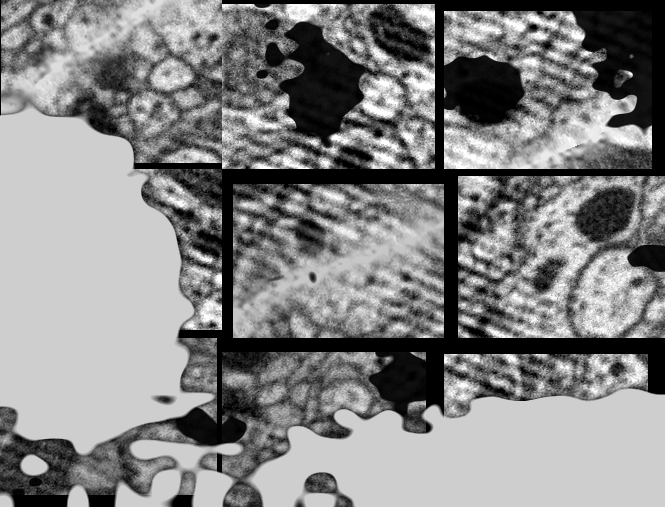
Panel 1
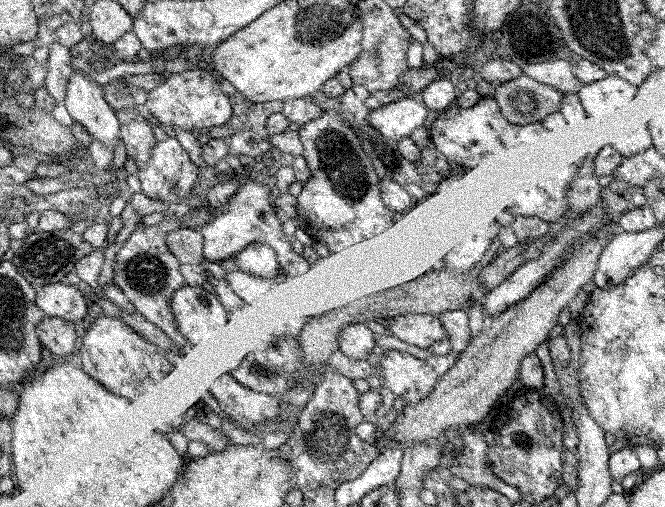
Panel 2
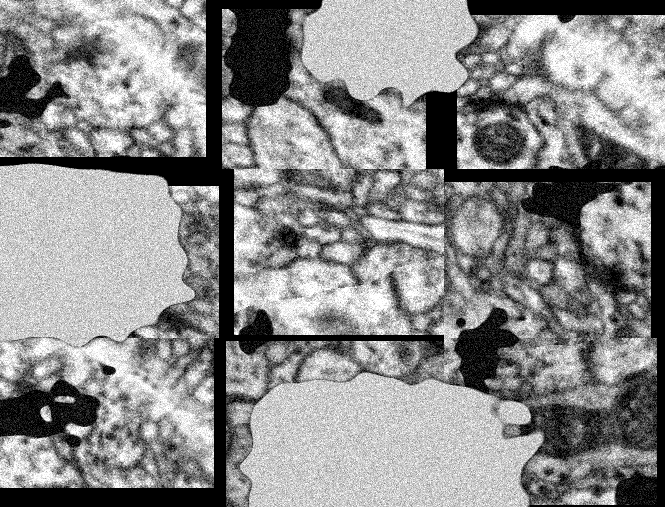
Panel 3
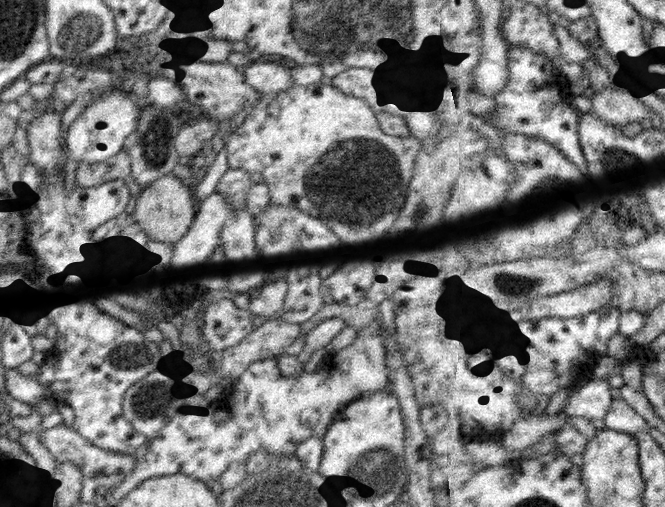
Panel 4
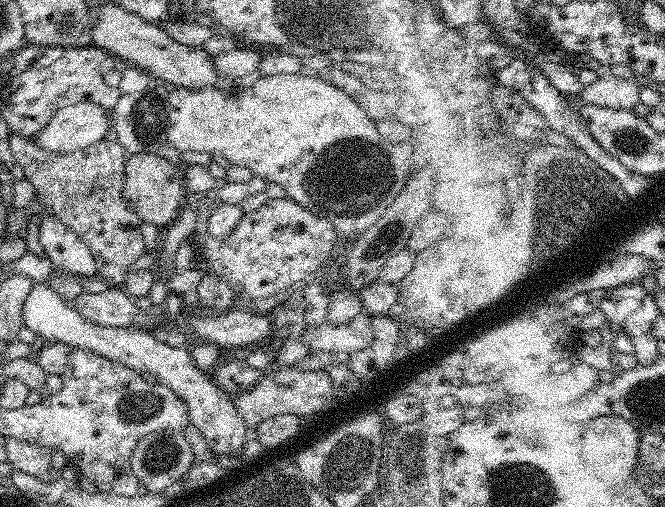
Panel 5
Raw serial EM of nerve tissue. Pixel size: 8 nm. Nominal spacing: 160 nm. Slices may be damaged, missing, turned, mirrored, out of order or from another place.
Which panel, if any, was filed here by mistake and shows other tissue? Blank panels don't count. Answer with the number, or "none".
2

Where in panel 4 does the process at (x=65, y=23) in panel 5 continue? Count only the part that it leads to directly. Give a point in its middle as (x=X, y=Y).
(x=76, y=25)

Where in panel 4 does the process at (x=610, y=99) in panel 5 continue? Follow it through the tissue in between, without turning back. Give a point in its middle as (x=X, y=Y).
(x=615, y=107)

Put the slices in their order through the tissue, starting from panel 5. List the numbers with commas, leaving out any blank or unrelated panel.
5, 4, 3, 1

